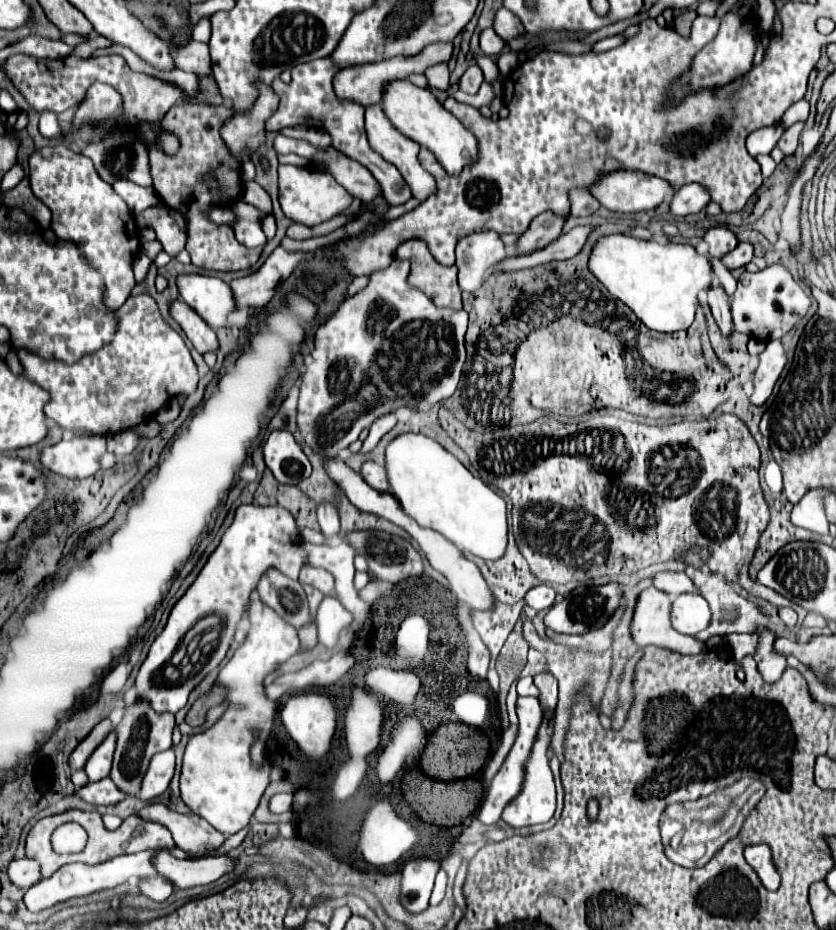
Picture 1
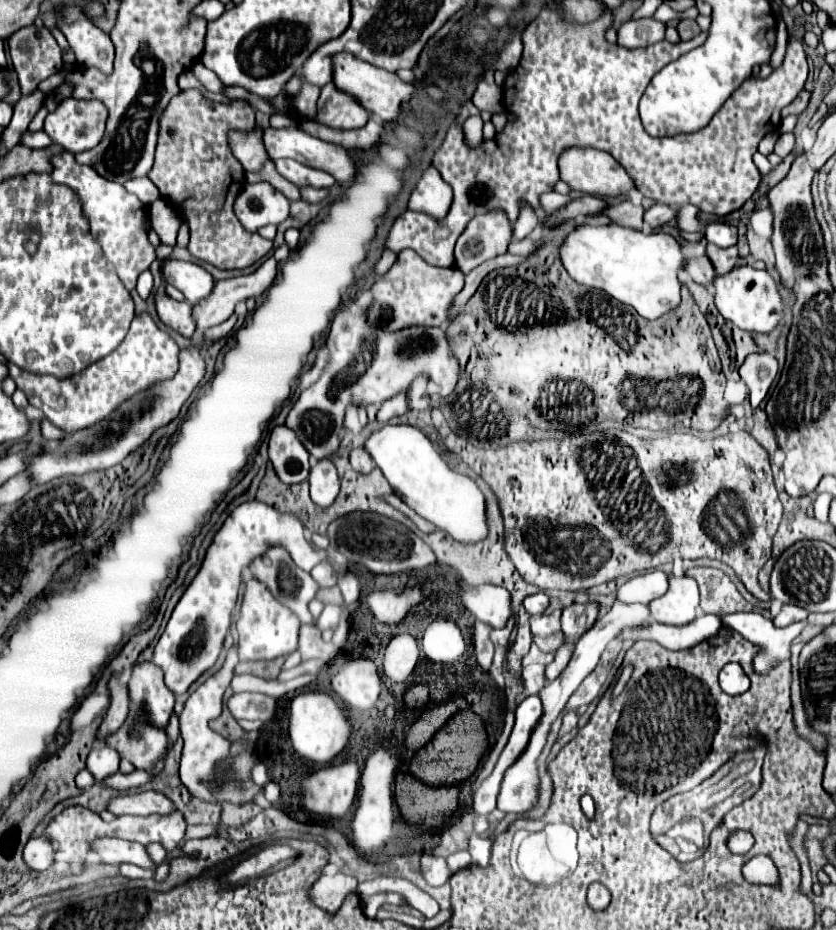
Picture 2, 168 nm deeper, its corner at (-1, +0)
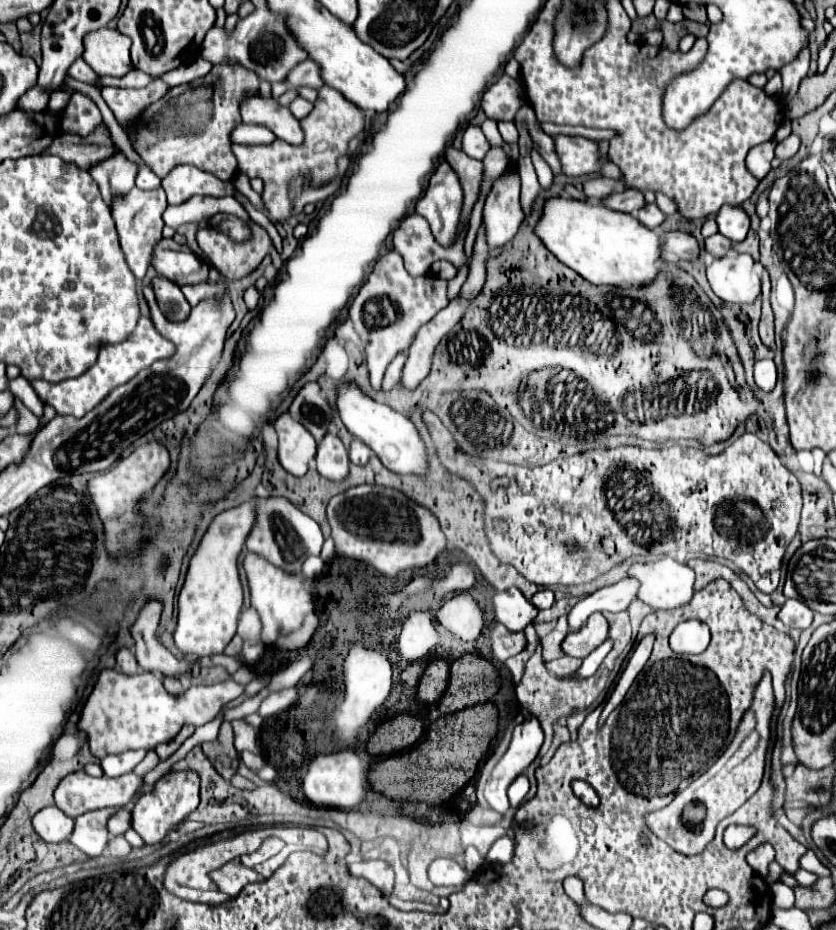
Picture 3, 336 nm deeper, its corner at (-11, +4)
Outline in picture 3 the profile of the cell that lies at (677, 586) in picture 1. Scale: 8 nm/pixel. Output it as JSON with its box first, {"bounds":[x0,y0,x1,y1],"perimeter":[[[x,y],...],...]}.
{"bounds":[569,578,639,630],"perimeter":[[[623,578],[621,582],[601,588],[583,600],[579,600],[573,610],[569,612],[569,630],[579,630],[589,614],[593,612],[621,612],[627,610],[633,600],[637,600],[637,590],[639,590],[639,580],[635,578]]]}

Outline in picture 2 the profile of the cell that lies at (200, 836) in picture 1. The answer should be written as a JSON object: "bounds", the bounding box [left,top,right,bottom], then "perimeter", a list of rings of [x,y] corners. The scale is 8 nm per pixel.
{"bounds":[107,790,175,816],"perimeter":[[[145,790],[145,792],[137,792],[137,794],[115,796],[107,804],[107,810],[113,812],[115,816],[123,816],[123,814],[149,816],[151,812],[169,814],[173,808],[175,808],[173,802],[165,794],[155,792],[155,790]]]}

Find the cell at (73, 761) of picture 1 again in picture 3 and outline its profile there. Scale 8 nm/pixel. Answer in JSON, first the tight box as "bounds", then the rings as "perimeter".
{"bounds":[117,648,139,674],"perimeter":[[[121,648],[121,650],[117,652],[117,664],[121,666],[121,672],[123,672],[123,674],[139,674],[137,660],[135,660],[135,656],[133,656],[127,648]]]}

